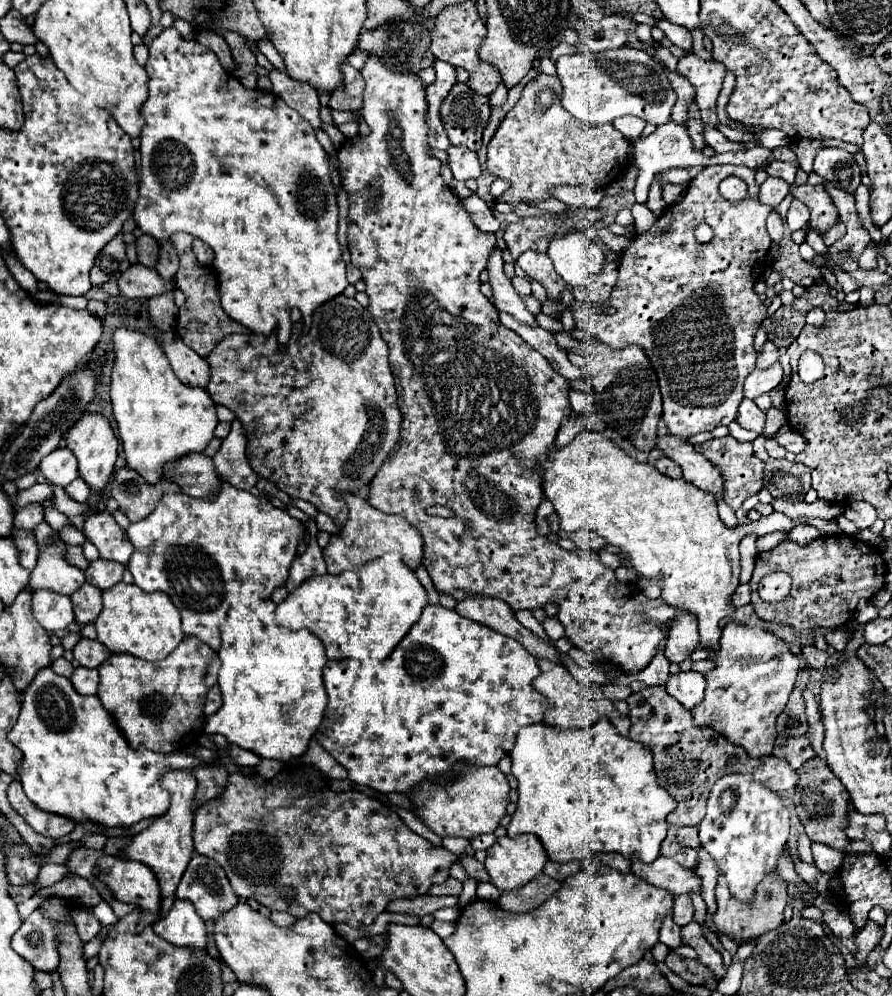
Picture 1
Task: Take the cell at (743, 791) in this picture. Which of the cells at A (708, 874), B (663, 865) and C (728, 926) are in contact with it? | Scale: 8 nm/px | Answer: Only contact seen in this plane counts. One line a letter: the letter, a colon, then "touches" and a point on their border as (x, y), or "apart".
A: touches (711, 859)
B: apart
C: touches (754, 891)

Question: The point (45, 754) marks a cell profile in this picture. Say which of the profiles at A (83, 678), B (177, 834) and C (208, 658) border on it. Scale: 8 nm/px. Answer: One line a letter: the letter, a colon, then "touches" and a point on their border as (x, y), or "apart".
A: touches (78, 691)
B: touches (166, 789)
C: touches (126, 737)

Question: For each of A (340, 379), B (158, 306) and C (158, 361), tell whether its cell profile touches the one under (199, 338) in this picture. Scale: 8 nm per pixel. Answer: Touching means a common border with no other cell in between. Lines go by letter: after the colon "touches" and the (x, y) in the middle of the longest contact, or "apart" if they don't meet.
A: touches (212, 349)
B: touches (176, 319)
C: apart

